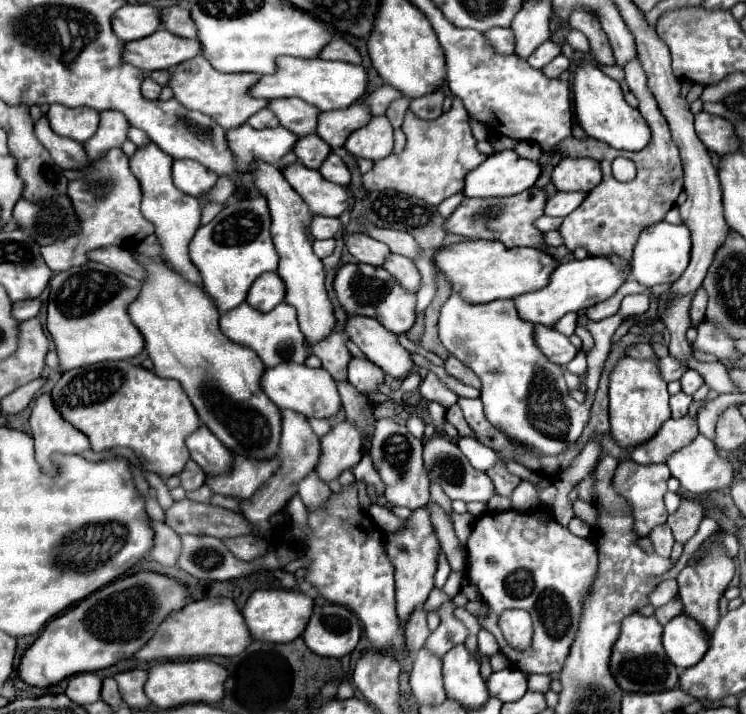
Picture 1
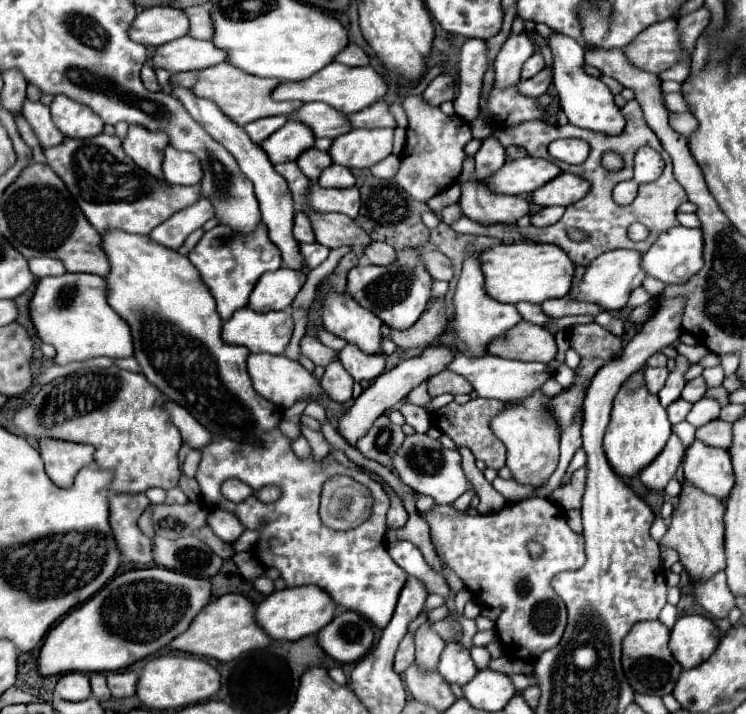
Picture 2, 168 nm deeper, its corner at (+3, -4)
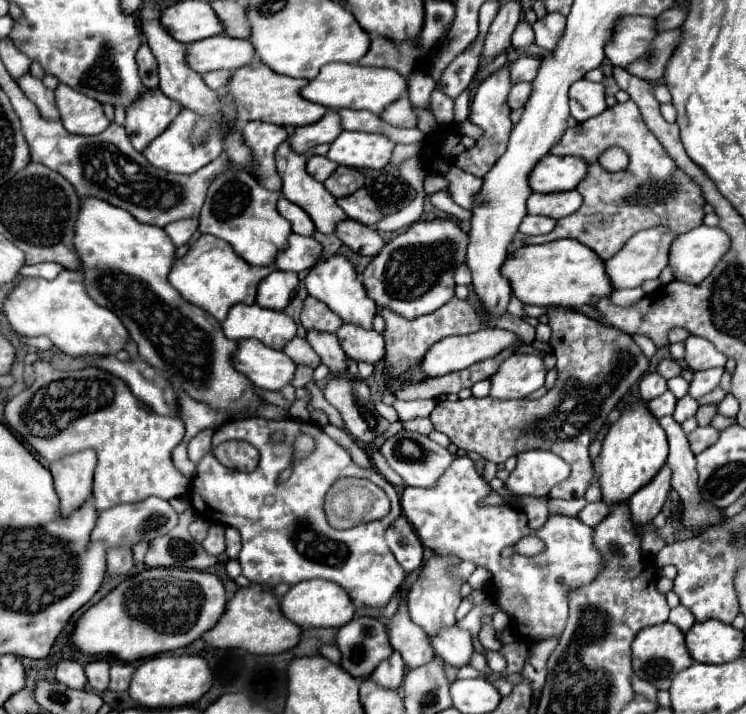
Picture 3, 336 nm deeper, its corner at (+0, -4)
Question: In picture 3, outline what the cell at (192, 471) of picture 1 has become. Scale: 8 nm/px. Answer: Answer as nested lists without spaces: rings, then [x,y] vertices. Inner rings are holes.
[[[202,430],[202,432],[198,432],[192,440],[190,440],[190,444],[188,444],[188,454],[190,454],[190,460],[192,462],[198,462],[206,452],[210,452],[212,448],[212,444],[210,444],[210,438],[212,438],[212,434],[214,434],[214,430]]]

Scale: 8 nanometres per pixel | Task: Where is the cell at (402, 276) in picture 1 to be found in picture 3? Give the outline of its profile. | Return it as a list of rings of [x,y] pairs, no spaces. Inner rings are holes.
[[[346,218],[342,222],[336,224],[336,232],[334,232],[348,248],[352,248],[356,254],[362,254],[362,256],[376,256],[384,244],[382,236],[362,224],[362,222],[356,222],[352,218]]]

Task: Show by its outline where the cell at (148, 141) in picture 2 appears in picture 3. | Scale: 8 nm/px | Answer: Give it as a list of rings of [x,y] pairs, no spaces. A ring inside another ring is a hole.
[[[150,88],[140,94],[128,108],[126,108],[126,122],[124,128],[134,142],[134,148],[142,152],[156,136],[160,136],[172,120],[178,116],[180,104],[160,88]]]

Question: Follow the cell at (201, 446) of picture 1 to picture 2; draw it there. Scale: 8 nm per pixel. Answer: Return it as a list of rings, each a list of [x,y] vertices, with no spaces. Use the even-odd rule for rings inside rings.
[[[167,402],[165,408],[171,414],[173,424],[179,428],[183,436],[183,444],[187,444],[191,450],[203,450],[205,446],[211,444],[211,434],[207,428],[203,428],[187,410],[179,408],[175,402]]]

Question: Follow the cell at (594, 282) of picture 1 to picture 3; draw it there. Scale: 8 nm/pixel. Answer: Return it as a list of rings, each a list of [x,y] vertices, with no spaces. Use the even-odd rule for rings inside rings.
[[[656,226],[656,228],[636,232],[616,256],[606,260],[606,274],[610,276],[614,288],[616,290],[636,288],[636,286],[642,286],[644,280],[658,278],[660,272],[668,266],[668,252],[676,238],[678,238],[678,234],[672,232],[668,226]]]

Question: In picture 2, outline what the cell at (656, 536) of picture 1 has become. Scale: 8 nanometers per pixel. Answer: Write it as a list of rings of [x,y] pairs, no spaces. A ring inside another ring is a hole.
[[[687,482],[683,484],[683,494],[679,496],[679,500],[681,502],[673,512],[673,520],[658,544],[660,549],[677,550],[679,560],[687,570],[689,582],[701,584],[717,572],[725,570],[725,508],[719,500],[699,492],[697,488],[691,488],[691,484]]]

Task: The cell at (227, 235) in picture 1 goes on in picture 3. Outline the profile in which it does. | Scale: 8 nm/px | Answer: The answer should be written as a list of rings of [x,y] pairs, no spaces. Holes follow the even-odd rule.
[[[202,234],[188,250],[188,254],[180,260],[174,262],[168,282],[180,292],[184,300],[190,304],[206,310],[210,316],[214,316],[218,322],[226,320],[230,306],[242,302],[242,304],[254,304],[256,300],[256,288],[260,280],[270,274],[274,268],[254,268],[246,264],[224,240],[212,236],[212,234]]]

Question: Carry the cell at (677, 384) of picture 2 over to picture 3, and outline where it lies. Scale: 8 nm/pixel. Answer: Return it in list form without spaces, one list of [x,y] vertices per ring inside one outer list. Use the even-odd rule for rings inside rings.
[[[664,392],[660,398],[650,400],[646,406],[648,406],[650,414],[652,414],[654,418],[658,418],[658,420],[660,420],[662,416],[668,416],[668,414],[672,414],[672,412],[674,412],[676,398],[674,398],[674,394],[672,394],[672,392]]]

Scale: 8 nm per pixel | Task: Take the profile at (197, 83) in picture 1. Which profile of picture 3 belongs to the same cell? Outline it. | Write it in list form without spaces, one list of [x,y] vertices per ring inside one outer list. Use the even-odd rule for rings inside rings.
[[[258,58],[244,68],[238,68],[234,72],[234,80],[224,88],[234,100],[236,100],[236,118],[240,122],[250,122],[250,120],[262,120],[278,126],[306,126],[314,124],[326,114],[326,106],[314,104],[310,100],[302,100],[300,90],[308,84],[308,80],[296,80],[290,76],[282,76],[262,64]]]

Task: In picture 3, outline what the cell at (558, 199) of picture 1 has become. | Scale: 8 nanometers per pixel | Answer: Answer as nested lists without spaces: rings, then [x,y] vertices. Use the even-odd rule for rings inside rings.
[[[526,216],[520,224],[520,232],[524,236],[538,236],[538,234],[548,234],[554,226],[556,222],[546,216]]]

